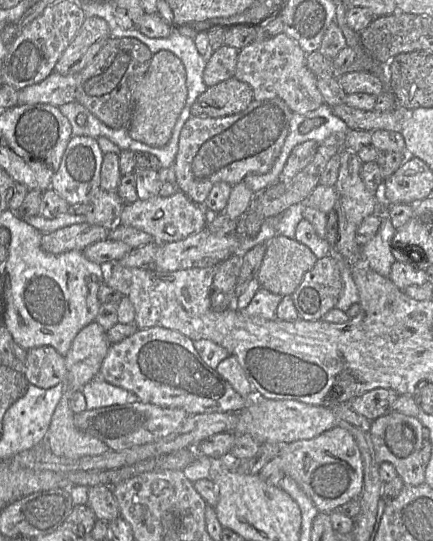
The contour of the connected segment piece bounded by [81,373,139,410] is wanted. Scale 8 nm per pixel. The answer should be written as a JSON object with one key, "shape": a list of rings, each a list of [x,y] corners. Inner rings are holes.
{"shape":[[[100,373],[95,375],[81,392],[85,397],[87,410],[139,401],[133,392],[106,382]]]}

